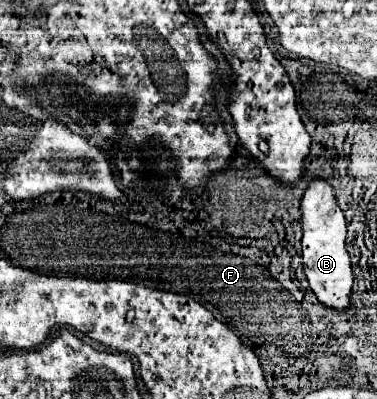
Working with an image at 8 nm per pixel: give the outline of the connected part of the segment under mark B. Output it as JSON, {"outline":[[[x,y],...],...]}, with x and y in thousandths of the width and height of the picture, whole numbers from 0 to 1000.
{"outline":[[[825,454],[804,504],[798,504],[798,534],[804,534],[804,669],[809,694],[820,694],[820,719],[836,734],[836,744],[889,779],[920,779],[926,774],[926,744],[936,719],[936,679],[926,659],[926,634],[915,624],[915,544],[899,524],[883,474],[867,454]]]}

